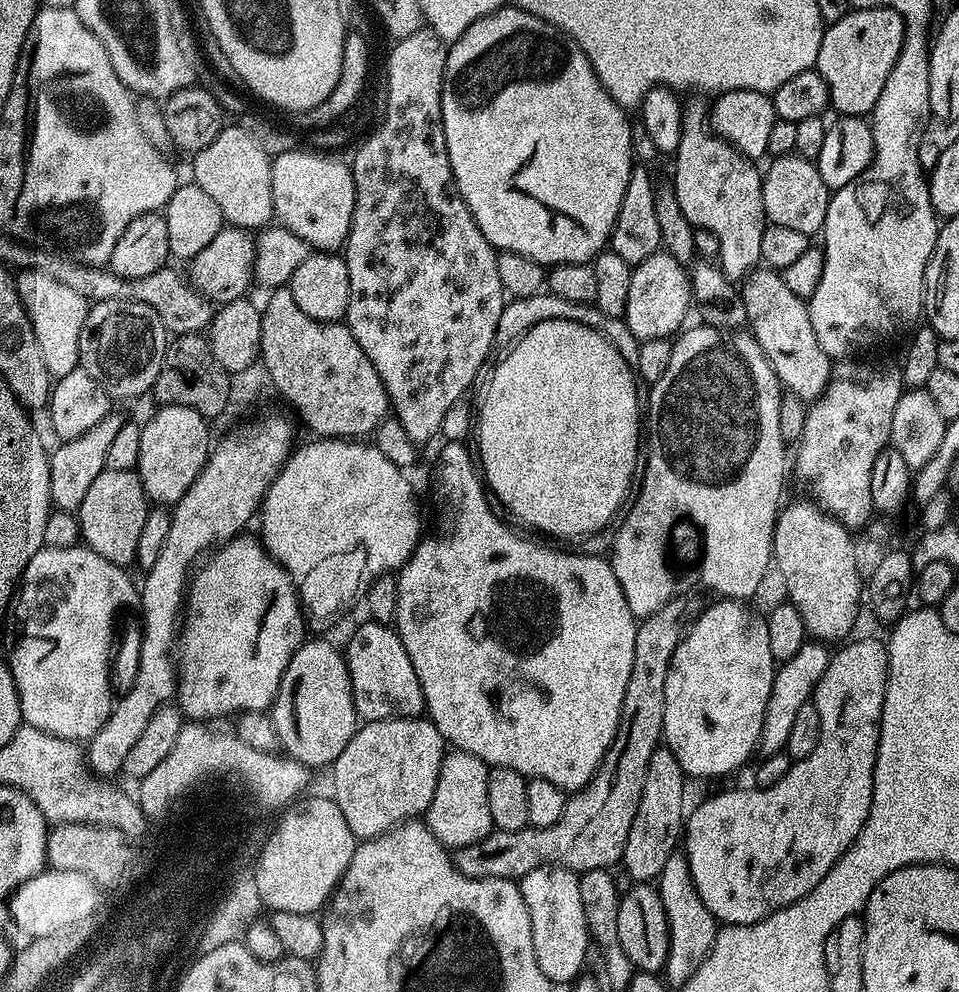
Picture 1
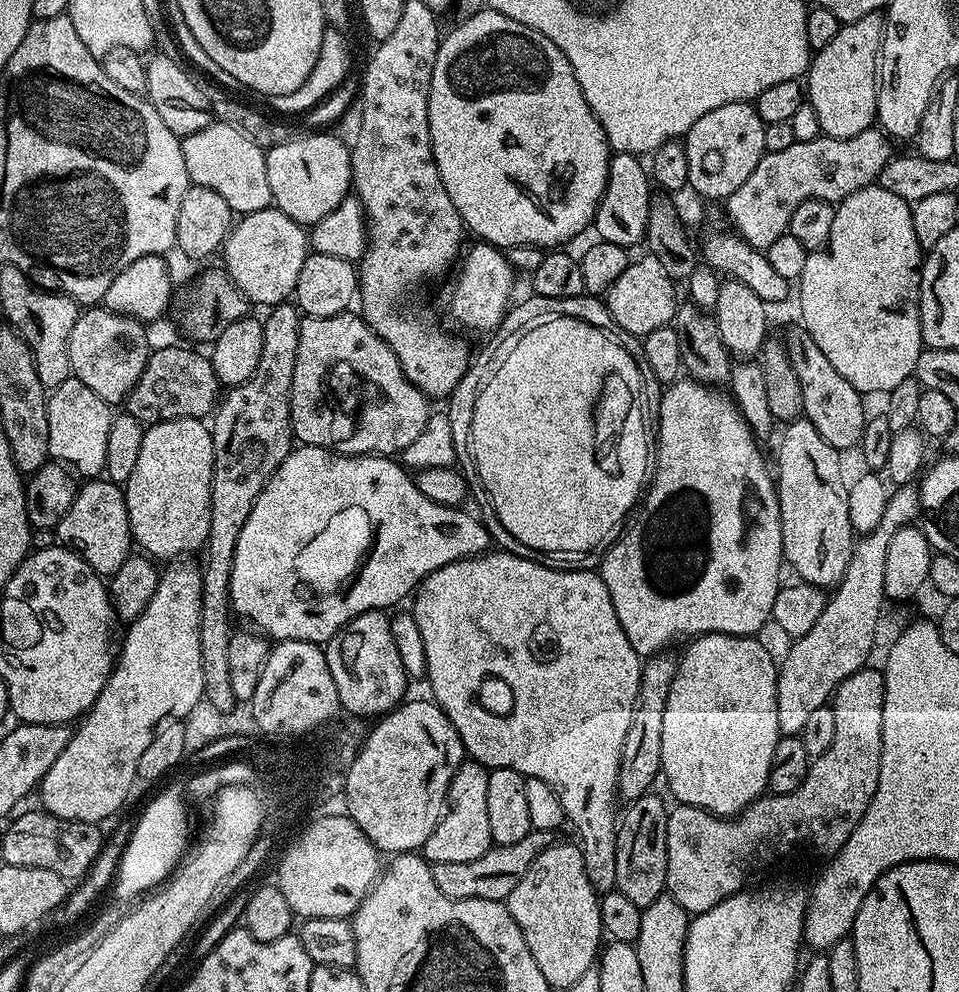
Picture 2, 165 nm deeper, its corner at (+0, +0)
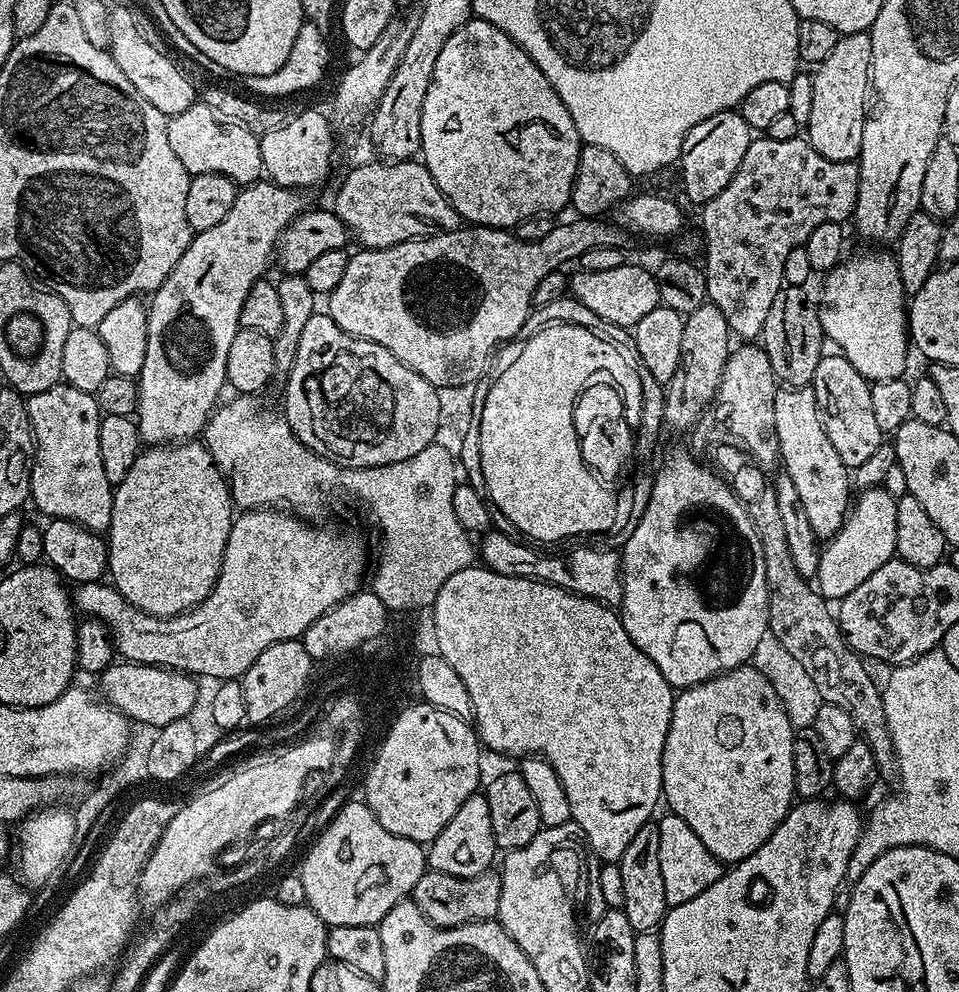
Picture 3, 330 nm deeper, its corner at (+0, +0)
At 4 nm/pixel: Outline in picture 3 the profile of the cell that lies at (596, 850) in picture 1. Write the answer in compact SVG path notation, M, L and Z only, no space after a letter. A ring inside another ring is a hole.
M425 870L422 878L418 878L410 898L432 924L437 924L439 928L453 928L475 920L496 920L498 898L502 898L502 882L492 870L474 878L460 878L454 874Z

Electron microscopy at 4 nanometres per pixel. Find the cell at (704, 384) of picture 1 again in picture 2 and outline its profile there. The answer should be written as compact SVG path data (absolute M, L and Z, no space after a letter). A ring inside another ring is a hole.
M681 378L663 391L660 449L654 452L654 475L647 485L642 507L635 513L636 521L627 525L628 533L605 554L598 567L598 575L606 582L606 590L610 590L614 614L618 614L630 646L641 658L665 651L671 640L683 636L695 638L707 632L731 636L758 633L772 619L774 598L778 598L782 587L780 564L785 563L776 480L733 397L719 396L715 387L691 378Z

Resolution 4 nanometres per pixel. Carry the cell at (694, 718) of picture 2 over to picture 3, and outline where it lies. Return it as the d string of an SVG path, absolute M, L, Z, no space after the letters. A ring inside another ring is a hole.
M753 666L731 668L729 672L723 672L720 676L696 684L693 688L683 689L672 701L670 730L666 734L666 746L662 754L662 786L664 787L662 800L665 805L668 803L667 811L671 815L682 818L682 822L686 822L686 826L690 826L690 830L694 830L694 834L702 838L702 846L706 846L706 850L710 850L710 854L714 854L725 865L731 866L739 860L745 860L747 856L754 854L754 850L758 850L758 846L762 846L762 842L770 838L770 834L774 834L774 830L786 818L786 814L797 799L794 786L793 735L794 729L791 722L787 720L786 710L783 709L774 686L759 669Z

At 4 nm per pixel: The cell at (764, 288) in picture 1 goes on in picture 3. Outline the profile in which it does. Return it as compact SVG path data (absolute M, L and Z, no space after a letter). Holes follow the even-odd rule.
M826 354L814 369L810 387L814 390L822 430L826 430L826 438L830 438L834 450L838 450L838 458L842 458L850 470L862 466L862 462L868 461L874 450L878 450L878 446L886 440L886 433L874 419L874 409L870 403L872 384L865 376L858 374L854 366L850 366L846 357Z

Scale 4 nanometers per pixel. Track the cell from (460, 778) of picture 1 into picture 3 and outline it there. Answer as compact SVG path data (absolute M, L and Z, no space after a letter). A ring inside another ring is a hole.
M477 794L466 798L462 806L446 822L442 834L434 838L426 848L426 864L433 872L454 874L460 878L474 878L493 867L492 859L498 855L494 842L494 826L490 822L490 802L487 795Z

